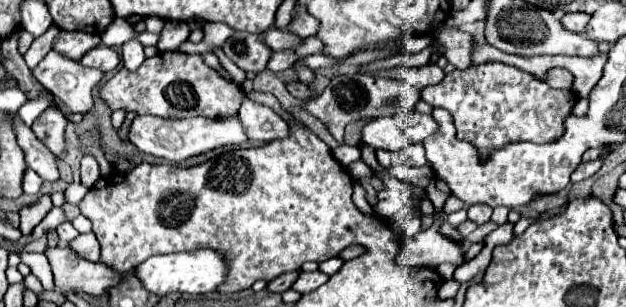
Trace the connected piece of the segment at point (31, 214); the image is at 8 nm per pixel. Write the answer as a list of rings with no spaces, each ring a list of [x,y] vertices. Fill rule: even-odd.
[[[42,196],[36,204],[22,208],[20,210],[20,226],[18,226],[22,236],[30,236],[32,230],[36,228],[36,224],[50,212],[50,208],[52,208],[50,196]]]

